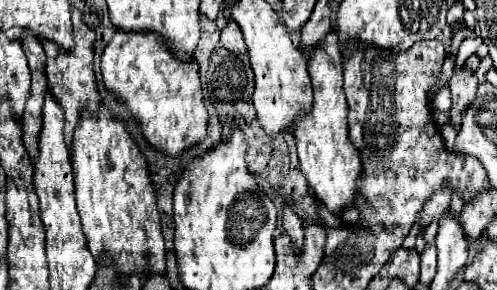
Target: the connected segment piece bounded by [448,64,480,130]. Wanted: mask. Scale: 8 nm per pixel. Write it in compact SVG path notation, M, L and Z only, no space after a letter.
M466 64L458 66L452 72L452 78L448 82L450 92L452 92L452 112L450 112L450 122L454 128L460 128L460 112L474 102L476 98L476 88L478 88L478 76L474 70L466 68Z

